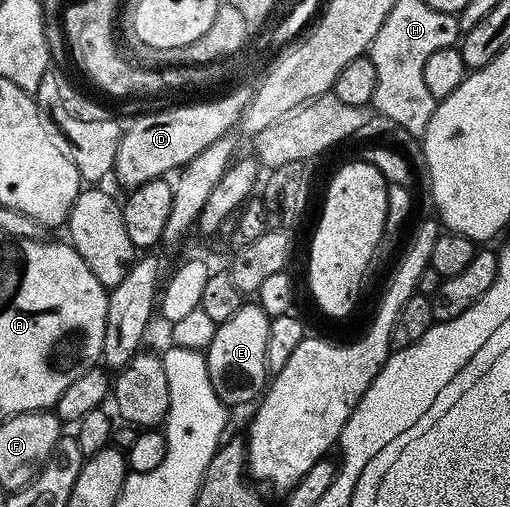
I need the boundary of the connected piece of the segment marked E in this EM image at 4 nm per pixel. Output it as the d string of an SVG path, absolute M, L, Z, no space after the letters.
M244 303L241 304L238 311L234 311L234 315L230 315L230 319L226 319L226 323L216 326L213 341L206 348L206 360L208 363L210 383L214 387L218 399L226 407L244 405L247 401L252 400L252 402L255 402L266 388L266 382L270 377L268 368L266 367L266 339L268 338L269 320L259 305L255 303L249 303L249 305L248 303Z

